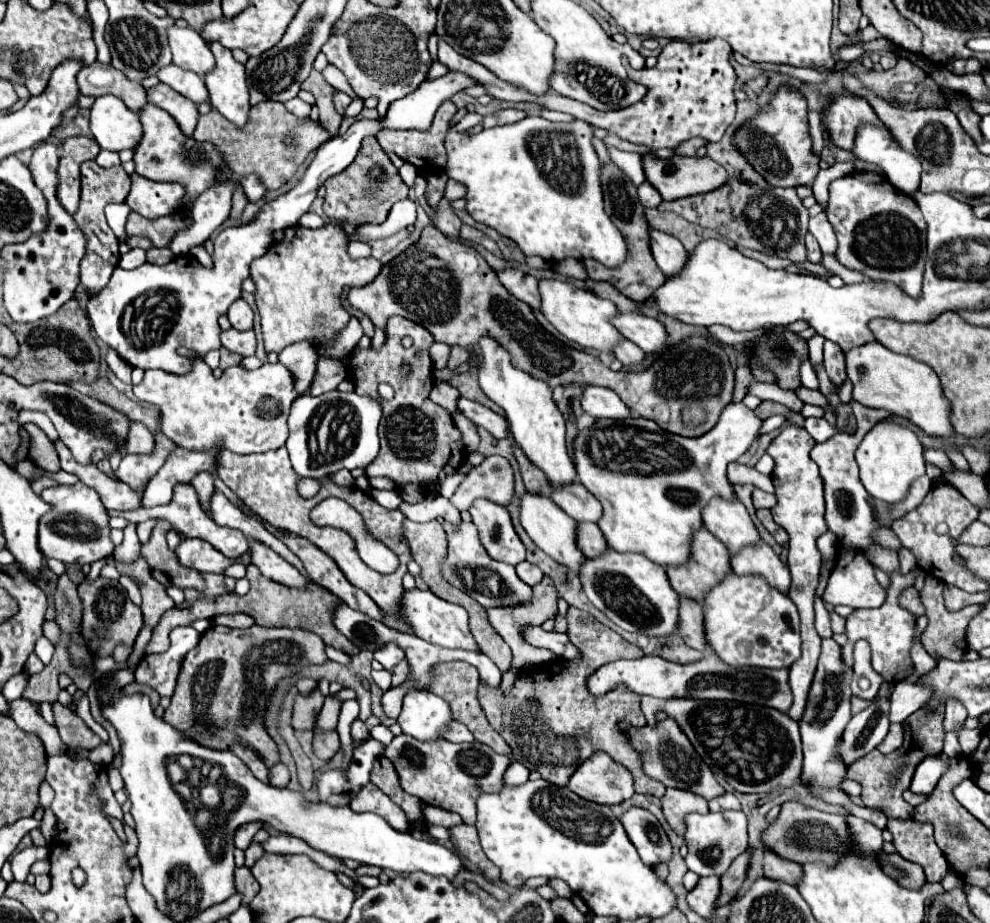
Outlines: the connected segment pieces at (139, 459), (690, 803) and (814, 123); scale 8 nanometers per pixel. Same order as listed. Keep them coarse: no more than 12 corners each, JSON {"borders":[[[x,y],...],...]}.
{"borders":[[[157,421],[153,455],[125,455],[115,475],[143,493],[173,453]],[[669,787],[661,797],[667,823],[685,835],[685,815],[709,813],[707,799]],[[808,112],[813,151],[821,153],[825,147],[820,113]]]}

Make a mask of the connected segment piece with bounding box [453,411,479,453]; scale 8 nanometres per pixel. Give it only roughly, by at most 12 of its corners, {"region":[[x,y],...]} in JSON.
{"region":[[461,411],[453,421],[463,433],[465,449],[471,453],[479,447],[479,433]]}

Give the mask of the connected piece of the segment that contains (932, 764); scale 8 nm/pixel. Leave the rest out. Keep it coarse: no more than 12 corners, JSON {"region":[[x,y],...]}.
{"region":[[925,757],[909,789],[929,795],[945,773],[949,757]]}

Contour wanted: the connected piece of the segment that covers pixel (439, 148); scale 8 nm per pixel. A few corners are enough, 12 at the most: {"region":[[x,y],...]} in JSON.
{"region":[[445,101],[429,131],[381,131],[379,145],[421,171],[443,171],[457,107]]}

